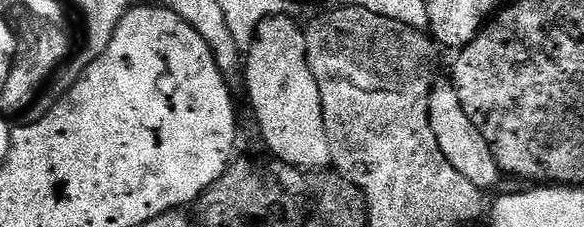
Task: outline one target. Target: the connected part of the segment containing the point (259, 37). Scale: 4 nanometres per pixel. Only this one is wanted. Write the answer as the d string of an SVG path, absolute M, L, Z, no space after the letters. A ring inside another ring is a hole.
M264 18L257 26L257 30L253 33L253 42L250 44L245 58L245 90L249 93L249 106L253 109L253 114L257 117L257 126L261 129L261 138L265 141L265 146L270 150L272 157L278 162L286 162L294 171L297 170L321 170L324 166L330 165L329 157L331 156L331 148L327 140L327 128L323 124L323 104L319 100L319 84L315 80L315 76L311 76L311 68L307 64L305 56L305 32L299 25L296 26L293 18Z

